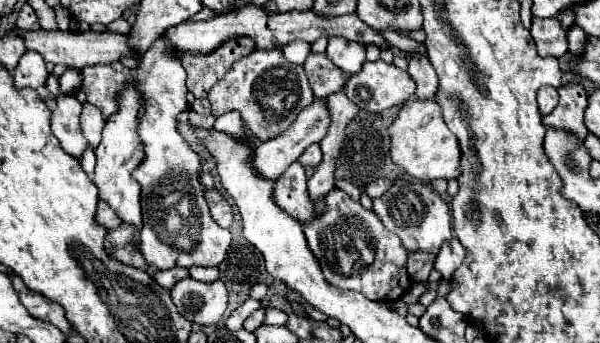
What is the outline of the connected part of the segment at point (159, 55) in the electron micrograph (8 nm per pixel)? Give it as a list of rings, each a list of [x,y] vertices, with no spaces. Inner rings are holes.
[[[160,35],[150,51],[142,57],[138,69],[124,69],[122,63],[88,65],[82,69],[82,89],[88,103],[102,109],[104,117],[116,111],[116,93],[128,79],[138,81],[140,93],[146,99],[146,115],[140,121],[138,133],[144,143],[144,163],[134,171],[134,179],[142,187],[142,231],[140,253],[154,269],[220,265],[232,243],[230,229],[218,227],[208,211],[198,181],[200,157],[176,131],[176,115],[186,109],[186,71],[176,55],[176,47]]]

